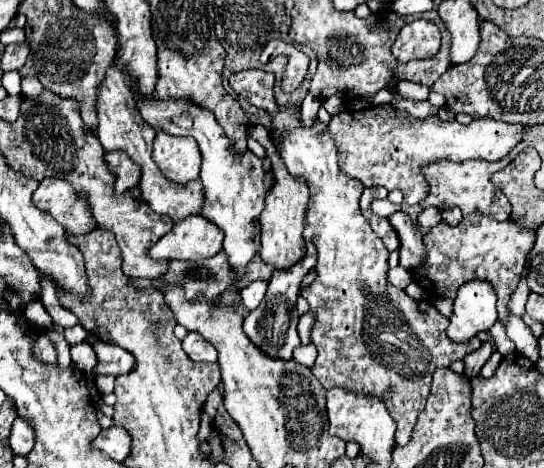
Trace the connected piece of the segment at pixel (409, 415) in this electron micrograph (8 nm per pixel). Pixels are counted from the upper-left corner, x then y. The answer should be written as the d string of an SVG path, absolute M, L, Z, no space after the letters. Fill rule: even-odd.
M243 70L243 72L237 72L237 74L233 74L233 76L229 78L229 86L231 86L239 96L245 96L245 100L247 100L249 104L253 104L255 108L263 108L263 110L267 110L267 112L271 114L271 130L273 130L271 134L273 134L273 140L277 142L277 150L279 150L279 154L281 154L281 158L283 158L287 170L289 170L293 176L303 176L303 178L307 180L307 186L309 186L307 226L305 226L303 236L305 236L305 240L311 240L311 242L315 244L317 252L319 252L317 278L315 278L309 286L305 286L303 292L301 292L303 298L309 302L311 312L315 314L315 324L311 326L311 342L317 346L319 356L317 356L315 366L311 368L311 372L313 372L313 376L315 376L327 390L333 388L333 386L343 386L343 388L347 388L347 390L355 390L355 392L359 392L359 394L375 394L375 396L383 398L383 400L385 400L385 406L387 406L387 410L389 410L389 414L391 414L391 418L397 422L395 442L397 442L397 444L407 444L407 442L411 440L411 430L413 430L413 426L415 426L415 422L417 422L417 416L419 416L419 412L423 410L423 406L425 406L425 402L427 402L429 388L431 388L431 376L433 376L435 368L439 368L439 366L449 366L451 362L455 362L455 360L459 360L459 358L465 358L467 354L479 350L483 342L481 342L479 338L471 338L469 342L463 342L463 344L451 342L451 340L447 338L447 334L445 334L445 328L447 328L449 322L447 322L447 318L445 318L443 314L437 312L437 308L435 308L431 302L427 302L427 300L413 300L413 298L409 298L403 290L393 288L393 286L387 282L387 266L389 266L387 260L389 260L389 252L385 250L385 246L383 246L383 242L379 240L379 236L371 230L367 218L361 214L361 208L359 208L359 198L361 198L365 186L363 186L357 178L347 176L347 174L339 168L339 162L337 162L337 146L335 146L335 142L333 142L333 138L331 138L331 134L329 134L329 126L323 124L321 120L315 120L313 126L303 126L303 122L301 122L301 106L287 106L287 108L279 106L277 100L275 100L275 94L273 94L274 83L274 74L269 74L269 72L265 72L265 70ZM389 388L393 388L395 394L387 394Z

